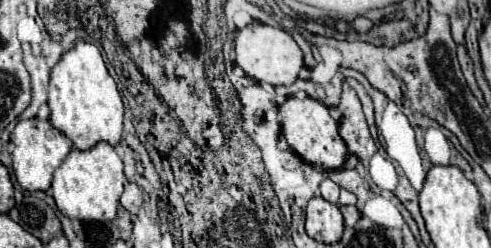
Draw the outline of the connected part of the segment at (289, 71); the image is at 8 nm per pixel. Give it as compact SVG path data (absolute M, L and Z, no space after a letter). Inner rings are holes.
M252 22L246 28L242 28L234 38L234 52L236 52L236 66L240 66L246 76L254 78L256 82L266 82L272 86L290 86L296 78L302 62L302 50L294 42L294 38L284 32L282 28L266 26L262 22Z

